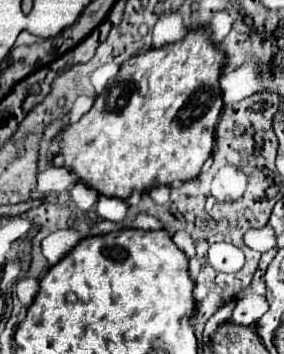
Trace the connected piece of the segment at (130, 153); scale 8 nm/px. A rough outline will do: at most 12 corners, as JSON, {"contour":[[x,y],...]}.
{"contour":[[204,27],[130,57],[64,167],[102,195],[194,179],[224,107]]}

